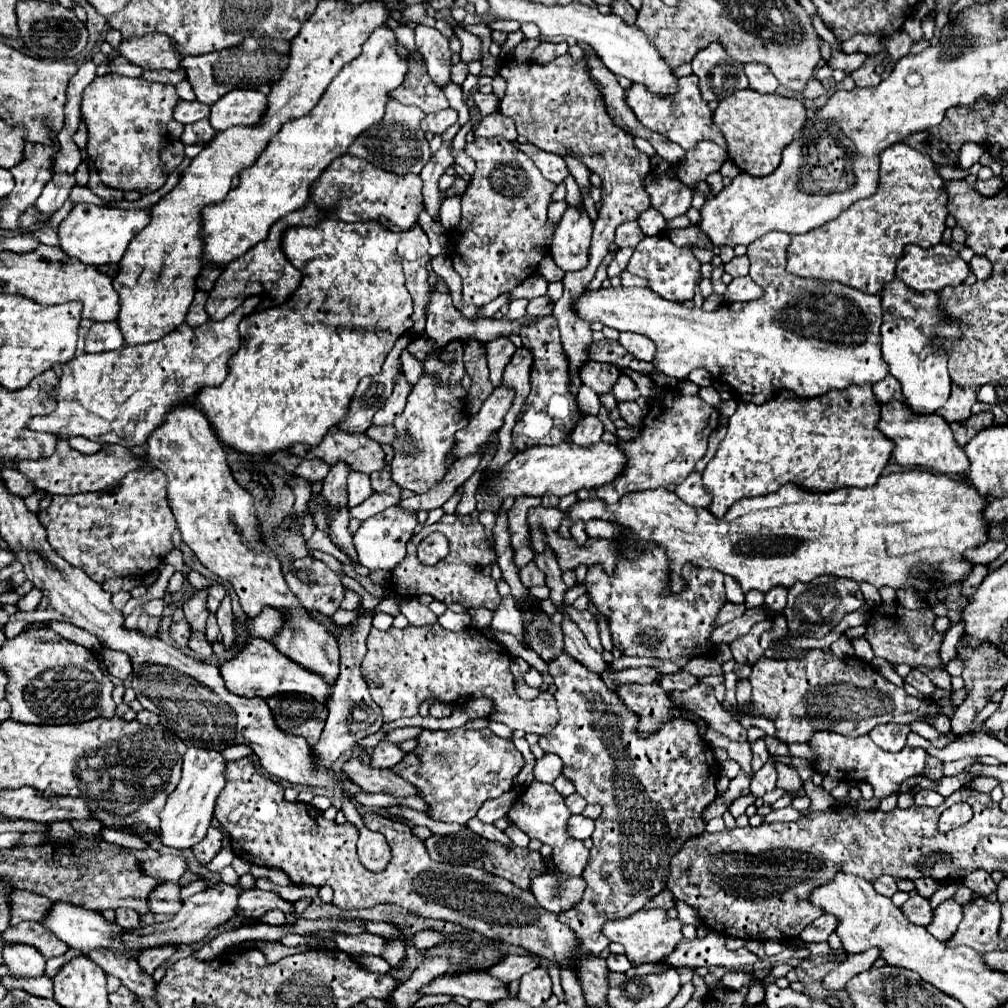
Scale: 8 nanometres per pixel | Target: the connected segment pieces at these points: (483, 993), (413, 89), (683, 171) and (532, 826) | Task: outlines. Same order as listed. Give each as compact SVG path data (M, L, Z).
M478 971L440 975L440 979L434 979L432 983L428 983L420 989L420 995L426 995L426 993L464 995L468 999L482 999L486 1003L508 997L506 985L502 981L494 979L488 973L478 973Z
M408 57L408 61L410 71L400 89L392 93L392 99L398 99L404 105L416 105L424 113L436 113L440 109L446 109L448 99L444 97L442 89L436 87L432 79L428 79L428 73L422 73L422 67L416 61L412 61L412 57Z
M700 141L696 147L688 149L682 167L678 171L678 179L688 185L694 187L698 181L706 179L708 173L712 171L720 171L722 163L728 159L728 151L722 149L716 143L708 143L708 141Z
M532 781L528 787L522 789L518 801L508 813L510 823L514 823L520 831L524 831L530 839L538 839L544 845L552 847L552 857L556 867L566 873L566 875L576 875L580 877L586 863L588 863L588 849L580 839L574 839L568 835L568 819L572 817L570 809L564 803L564 797L554 789L554 785Z

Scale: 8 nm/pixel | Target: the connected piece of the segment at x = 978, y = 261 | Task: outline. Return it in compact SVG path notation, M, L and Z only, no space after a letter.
M974 255L972 261L970 261L970 269L972 269L972 273L974 273L978 279L988 279L988 277L990 277L990 271L992 271L992 263L990 263L986 257Z

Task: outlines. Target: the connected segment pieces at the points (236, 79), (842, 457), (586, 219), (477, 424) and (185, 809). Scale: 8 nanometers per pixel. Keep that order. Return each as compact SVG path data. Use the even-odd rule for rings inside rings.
M246 39L246 43L224 49L220 53L216 51L216 53L206 53L206 55L198 55L198 57L184 57L184 61L180 65L188 73L188 81L194 87L196 99L200 103L212 105L224 93L228 93L236 87L258 89L262 93L268 93L270 85L280 77L282 69L286 69L284 67L286 63L288 63L288 43L286 41Z
M872 384L851 385L844 390L834 390L822 397L800 399L791 392L780 393L762 405L738 403L736 413L730 417L728 435L720 443L714 459L704 469L704 487L712 493L710 511L716 517L744 497L776 493L780 485L792 481L812 491L832 491L838 487L872 487L882 469L886 467L894 443L878 429L880 401L872 391Z
M568 205L560 223L554 229L550 253L564 271L578 271L588 263L588 249L594 221L584 205Z
M500 385L492 391L492 395L482 403L480 411L470 417L464 429L456 433L456 459L476 453L488 441L488 437L502 427L502 419L510 409L512 399L514 395L510 387Z
M190 747L186 751L184 765L182 765L182 781L168 795L166 807L160 811L160 819L162 819L160 839L164 845L176 849L188 849L194 847L200 839L204 839L206 829L210 827L214 815L216 799L226 783L226 765L228 761L224 759L224 755L214 749Z

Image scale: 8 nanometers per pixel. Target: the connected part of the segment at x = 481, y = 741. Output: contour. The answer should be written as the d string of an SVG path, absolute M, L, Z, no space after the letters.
M466 727L450 731L424 729L416 741L416 749L406 753L392 771L420 789L424 801L430 805L428 817L436 821L468 823L484 801L506 793L512 787L512 779L524 767L524 757L514 747L514 741L494 735L490 729L474 733L468 733Z

